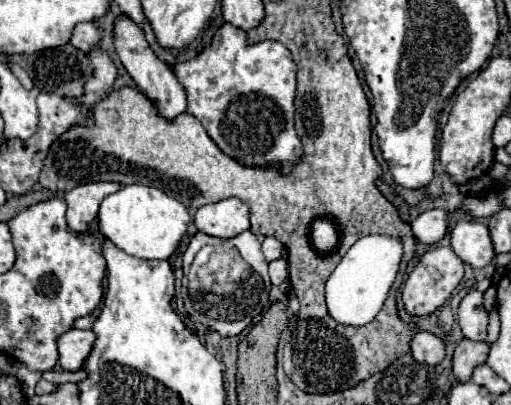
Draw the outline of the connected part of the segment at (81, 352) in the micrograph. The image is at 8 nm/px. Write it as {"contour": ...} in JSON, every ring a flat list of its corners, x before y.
{"contour":[[69,330,63,336,59,336,59,364,63,370,81,370,87,356,91,354,95,346,97,336,91,330]]}

